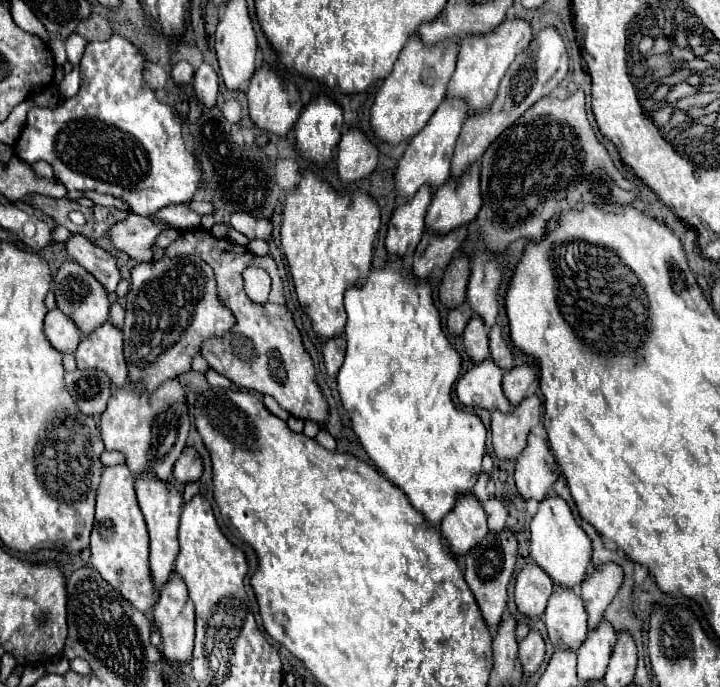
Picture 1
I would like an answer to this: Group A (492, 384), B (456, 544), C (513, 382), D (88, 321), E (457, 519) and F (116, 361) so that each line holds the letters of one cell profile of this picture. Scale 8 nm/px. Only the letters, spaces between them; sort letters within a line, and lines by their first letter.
A
B E
C
D
F

